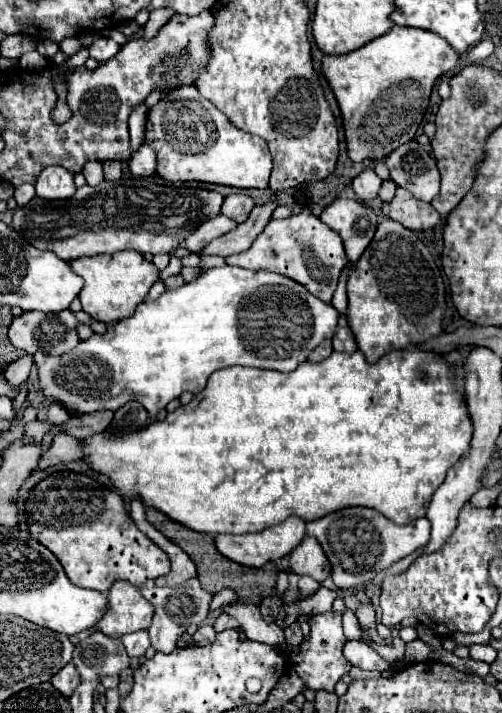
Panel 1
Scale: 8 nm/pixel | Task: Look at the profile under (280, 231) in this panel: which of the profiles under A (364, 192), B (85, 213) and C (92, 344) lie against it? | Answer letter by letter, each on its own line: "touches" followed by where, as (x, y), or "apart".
A: apart
B: apart
C: touches (283, 275)

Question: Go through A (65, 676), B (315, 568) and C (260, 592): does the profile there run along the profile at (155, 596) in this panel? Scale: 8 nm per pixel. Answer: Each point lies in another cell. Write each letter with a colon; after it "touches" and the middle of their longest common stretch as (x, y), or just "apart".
A: apart
B: apart
C: touches (203, 587)

